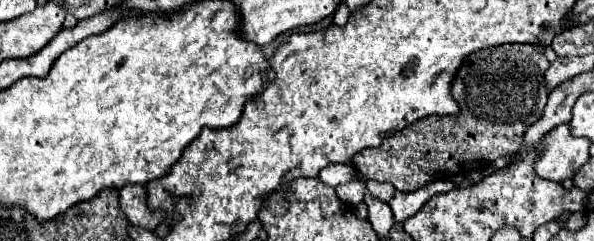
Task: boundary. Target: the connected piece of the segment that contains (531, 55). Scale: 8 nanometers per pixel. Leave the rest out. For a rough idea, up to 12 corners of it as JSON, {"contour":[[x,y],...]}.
{"contour":[[533,44],[465,58],[459,116],[425,116],[355,154],[413,192],[515,154],[547,104]]}

